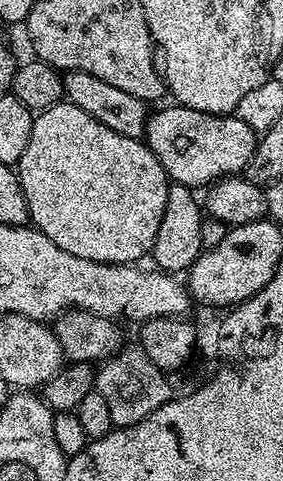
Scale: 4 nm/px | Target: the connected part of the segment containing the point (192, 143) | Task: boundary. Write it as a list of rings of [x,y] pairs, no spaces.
[[[180,104],[168,105],[162,110],[154,109],[150,113],[149,123],[145,125],[144,141],[149,151],[159,160],[159,164],[163,164],[163,168],[169,174],[170,183],[190,188],[205,186],[208,182],[220,183],[222,180],[240,175],[240,170],[252,163],[253,151],[257,148],[259,138],[250,126],[243,124],[243,120],[239,120],[233,114],[208,114]]]

